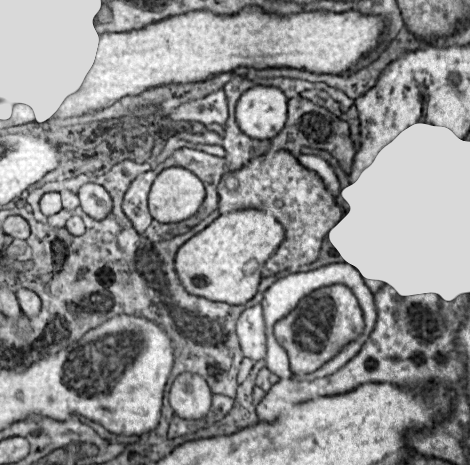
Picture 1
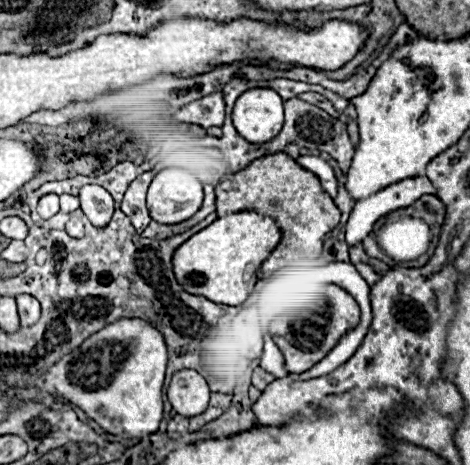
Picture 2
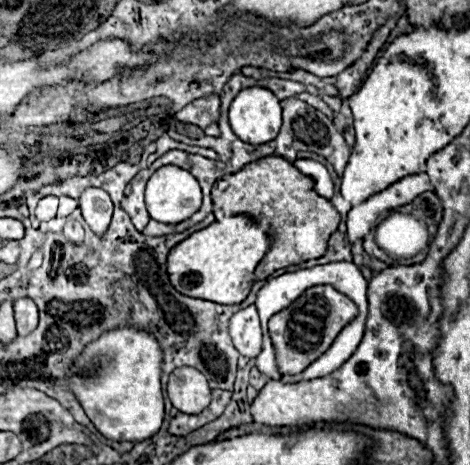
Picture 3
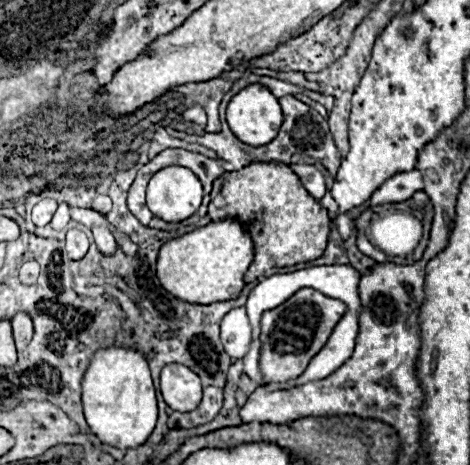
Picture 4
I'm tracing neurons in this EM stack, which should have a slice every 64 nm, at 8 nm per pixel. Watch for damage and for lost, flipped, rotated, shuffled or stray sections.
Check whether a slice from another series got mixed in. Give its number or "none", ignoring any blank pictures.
none

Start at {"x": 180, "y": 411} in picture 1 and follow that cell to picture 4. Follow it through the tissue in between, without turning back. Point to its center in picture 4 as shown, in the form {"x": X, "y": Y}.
{"x": 181, "y": 388}

